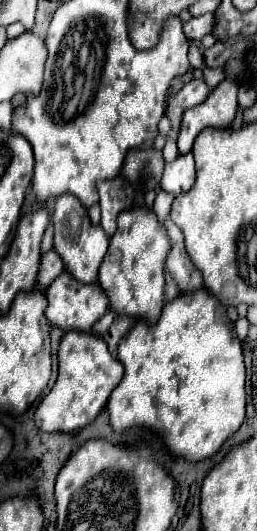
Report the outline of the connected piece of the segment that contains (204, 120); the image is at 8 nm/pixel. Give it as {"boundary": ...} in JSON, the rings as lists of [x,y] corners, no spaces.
{"boundary":[[[223,79],[209,97],[195,105],[193,109],[187,109],[181,123],[181,133],[177,139],[179,153],[189,153],[195,137],[205,127],[229,127],[237,113],[237,83]]]}

